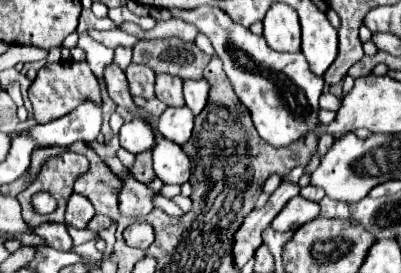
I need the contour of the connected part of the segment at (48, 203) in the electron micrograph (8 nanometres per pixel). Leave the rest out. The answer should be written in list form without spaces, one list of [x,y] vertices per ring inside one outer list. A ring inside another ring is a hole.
[[[36,194],[32,198],[32,204],[34,204],[36,212],[40,212],[40,214],[48,214],[48,212],[52,212],[56,208],[56,200],[52,196],[48,196],[48,194]]]

